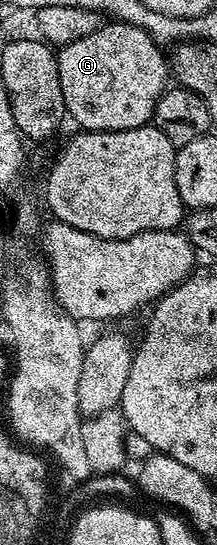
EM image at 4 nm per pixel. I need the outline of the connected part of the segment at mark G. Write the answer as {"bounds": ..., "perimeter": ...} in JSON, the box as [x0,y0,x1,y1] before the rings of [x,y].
{"bounds":[56,22,167,132],"perimeter":[[[109,22],[91,34],[64,45],[56,53],[59,82],[63,90],[66,113],[82,129],[90,132],[118,132],[128,128],[144,128],[154,119],[154,112],[167,89],[167,56],[160,52],[158,41],[136,24]]]}

